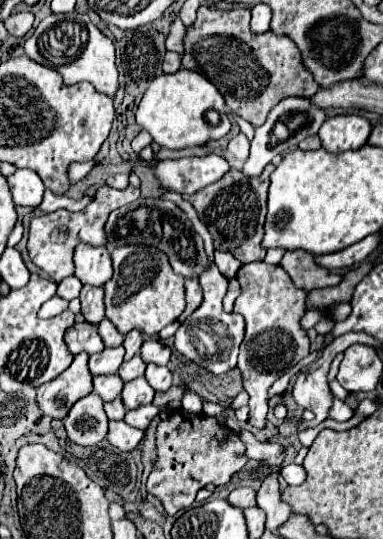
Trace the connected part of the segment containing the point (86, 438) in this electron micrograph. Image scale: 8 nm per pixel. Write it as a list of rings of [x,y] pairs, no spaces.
[[[97,393],[79,399],[65,417],[65,429],[77,445],[97,445],[107,435],[107,415]]]

